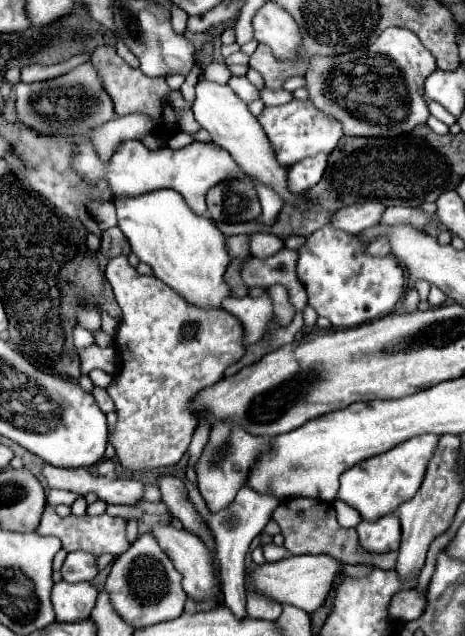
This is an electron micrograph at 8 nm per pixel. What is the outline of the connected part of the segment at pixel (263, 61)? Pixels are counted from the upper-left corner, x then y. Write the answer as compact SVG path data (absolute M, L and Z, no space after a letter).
M259 44L257 50L253 52L251 56L251 62L249 62L251 68L255 68L263 80L265 80L265 86L273 88L273 90L279 90L283 80L287 76L303 76L303 72L307 70L307 64L305 62L297 62L297 64L289 64L289 62L279 62L273 58L271 50L265 46L265 44Z

